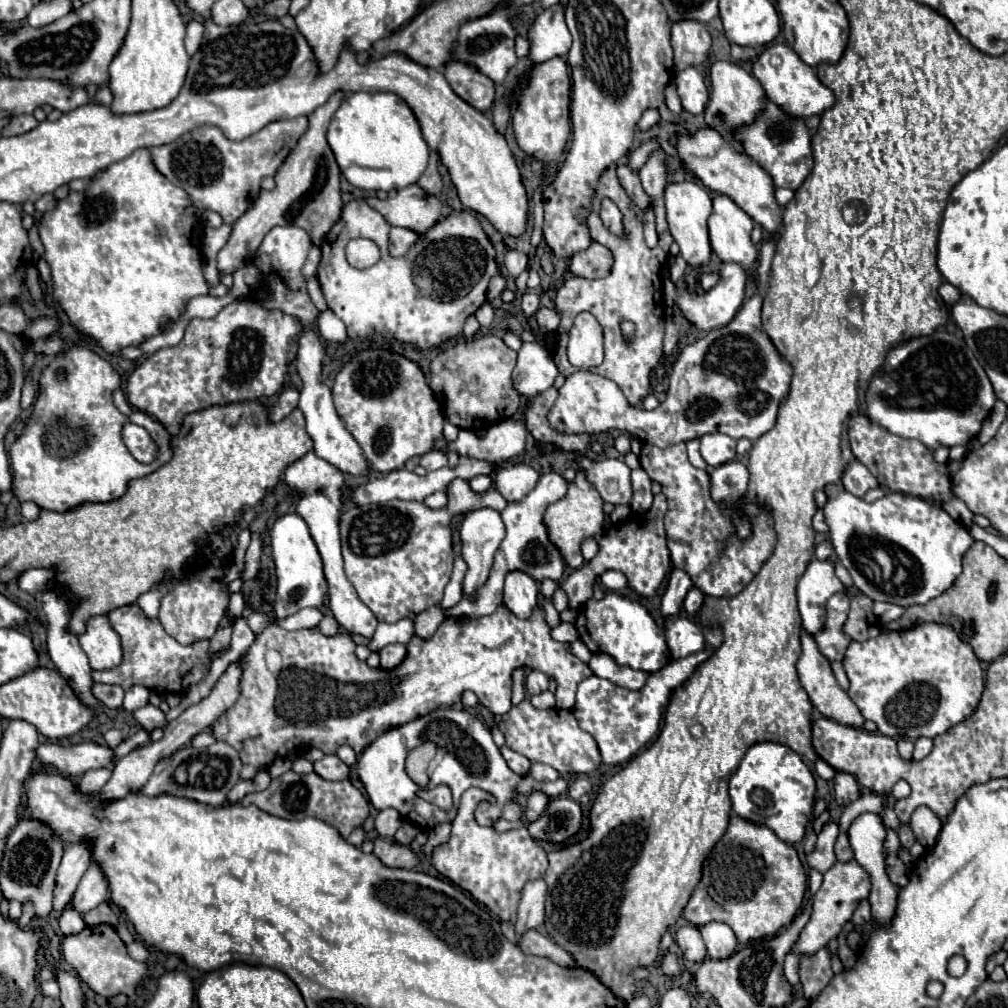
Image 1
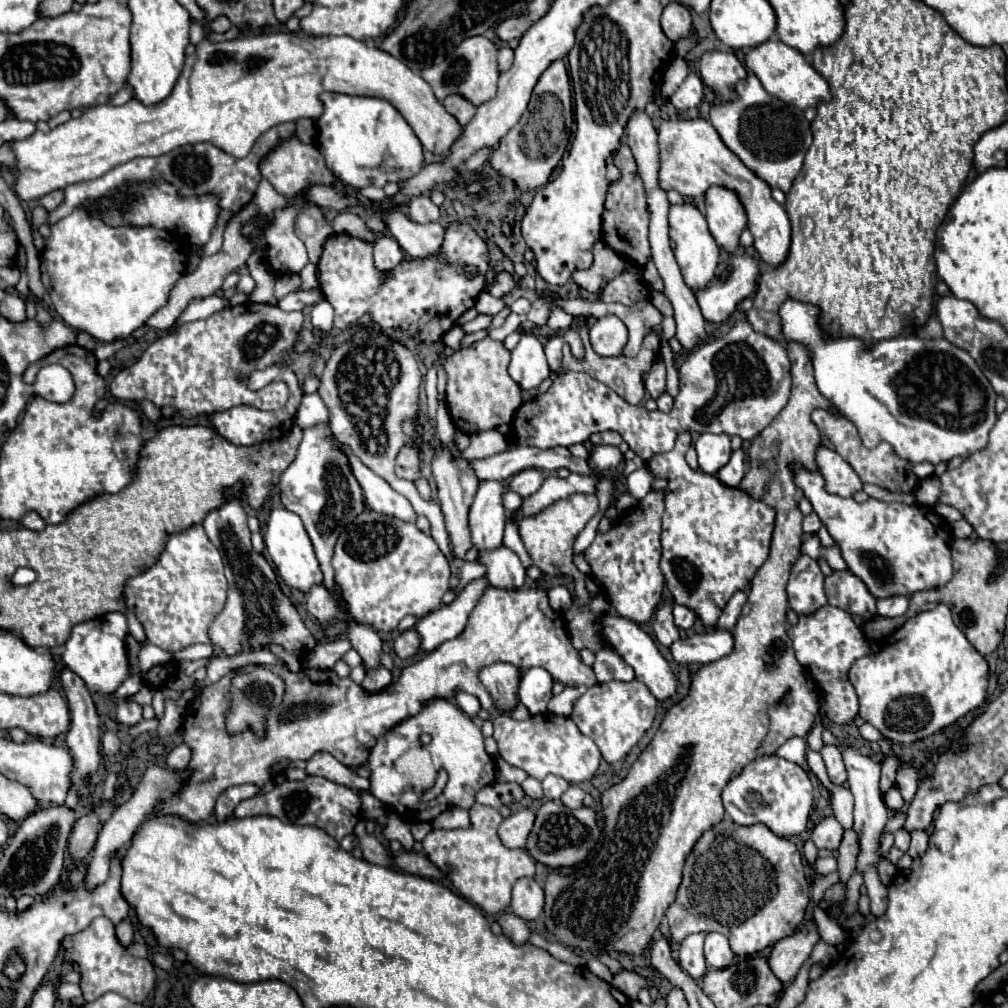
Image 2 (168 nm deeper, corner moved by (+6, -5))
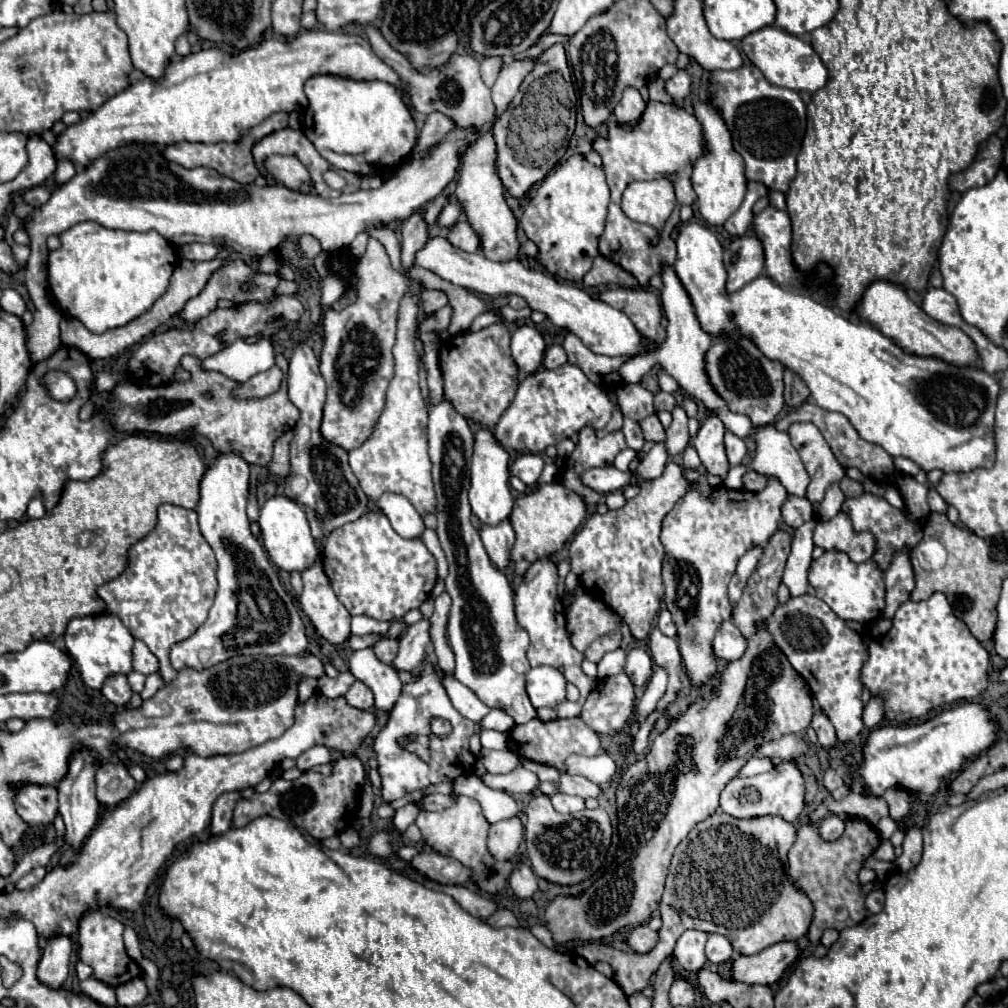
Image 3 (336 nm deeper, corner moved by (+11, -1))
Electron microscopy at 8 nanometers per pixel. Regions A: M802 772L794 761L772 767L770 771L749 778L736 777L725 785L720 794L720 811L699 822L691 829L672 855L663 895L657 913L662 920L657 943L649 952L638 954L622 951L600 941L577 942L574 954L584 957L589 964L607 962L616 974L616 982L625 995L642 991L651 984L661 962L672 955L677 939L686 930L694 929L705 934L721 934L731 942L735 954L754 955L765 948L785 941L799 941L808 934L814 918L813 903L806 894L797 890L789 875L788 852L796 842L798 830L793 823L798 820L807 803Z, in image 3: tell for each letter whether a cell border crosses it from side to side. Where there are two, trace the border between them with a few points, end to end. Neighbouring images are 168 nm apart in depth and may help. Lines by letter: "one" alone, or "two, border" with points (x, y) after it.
A: two, border (720, 811), (722, 810), (739, 818), (768, 814), (780, 815), (792, 823)

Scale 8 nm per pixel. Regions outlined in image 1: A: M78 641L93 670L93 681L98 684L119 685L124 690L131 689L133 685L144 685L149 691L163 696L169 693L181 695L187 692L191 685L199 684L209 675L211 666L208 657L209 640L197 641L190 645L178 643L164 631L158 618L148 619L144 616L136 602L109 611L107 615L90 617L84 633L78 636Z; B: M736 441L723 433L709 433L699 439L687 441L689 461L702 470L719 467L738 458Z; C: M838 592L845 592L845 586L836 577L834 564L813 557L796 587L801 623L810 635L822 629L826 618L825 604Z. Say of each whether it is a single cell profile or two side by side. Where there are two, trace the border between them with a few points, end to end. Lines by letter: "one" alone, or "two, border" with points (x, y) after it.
A: two, border (107, 615), (109, 623), (119, 636), (122, 646), (122, 659), (114, 668), (93, 670)
B: two, border (699, 439), (698, 449), (700, 455), (709, 468)
C: one

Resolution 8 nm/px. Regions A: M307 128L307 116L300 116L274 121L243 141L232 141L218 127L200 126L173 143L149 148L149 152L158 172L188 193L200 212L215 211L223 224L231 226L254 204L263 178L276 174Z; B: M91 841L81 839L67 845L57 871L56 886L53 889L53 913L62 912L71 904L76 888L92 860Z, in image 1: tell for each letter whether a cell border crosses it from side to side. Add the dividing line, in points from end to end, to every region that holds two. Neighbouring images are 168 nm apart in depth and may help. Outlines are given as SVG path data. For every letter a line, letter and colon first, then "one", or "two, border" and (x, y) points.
A: one
B: one

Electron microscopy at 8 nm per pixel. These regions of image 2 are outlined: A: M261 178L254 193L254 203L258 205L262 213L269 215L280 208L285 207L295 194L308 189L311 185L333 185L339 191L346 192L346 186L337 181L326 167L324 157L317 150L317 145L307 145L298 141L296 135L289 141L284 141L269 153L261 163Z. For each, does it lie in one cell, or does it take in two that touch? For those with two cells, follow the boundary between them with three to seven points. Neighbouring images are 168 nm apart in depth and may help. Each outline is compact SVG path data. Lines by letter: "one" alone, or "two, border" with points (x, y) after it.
A: two, border (263, 176), (276, 189), (288, 201)

